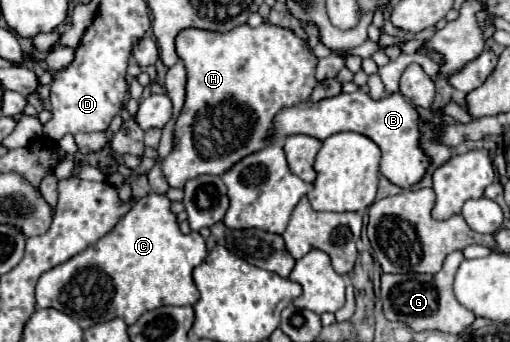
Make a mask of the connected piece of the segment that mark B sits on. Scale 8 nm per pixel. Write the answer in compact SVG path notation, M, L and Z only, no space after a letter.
M358 89L356 93L340 93L336 97L322 99L318 103L306 101L306 103L298 103L294 107L282 109L272 123L274 141L286 135L294 135L294 133L310 135L310 137L324 141L326 137L340 133L340 131L354 131L354 133L370 137L382 151L380 173L398 187L408 189L416 185L430 165L430 159L422 153L418 145L418 139L420 139L418 113L414 105L400 93L394 93L380 101L374 101L364 89Z

